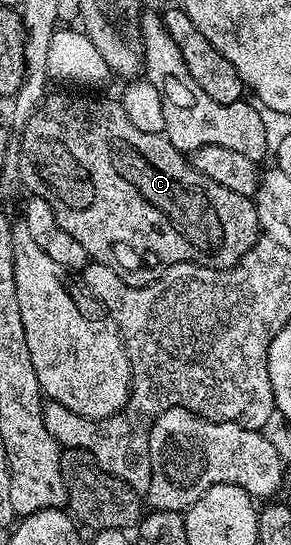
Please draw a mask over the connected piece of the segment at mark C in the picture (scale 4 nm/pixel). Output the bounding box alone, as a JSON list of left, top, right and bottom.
[18,94,262,288]

